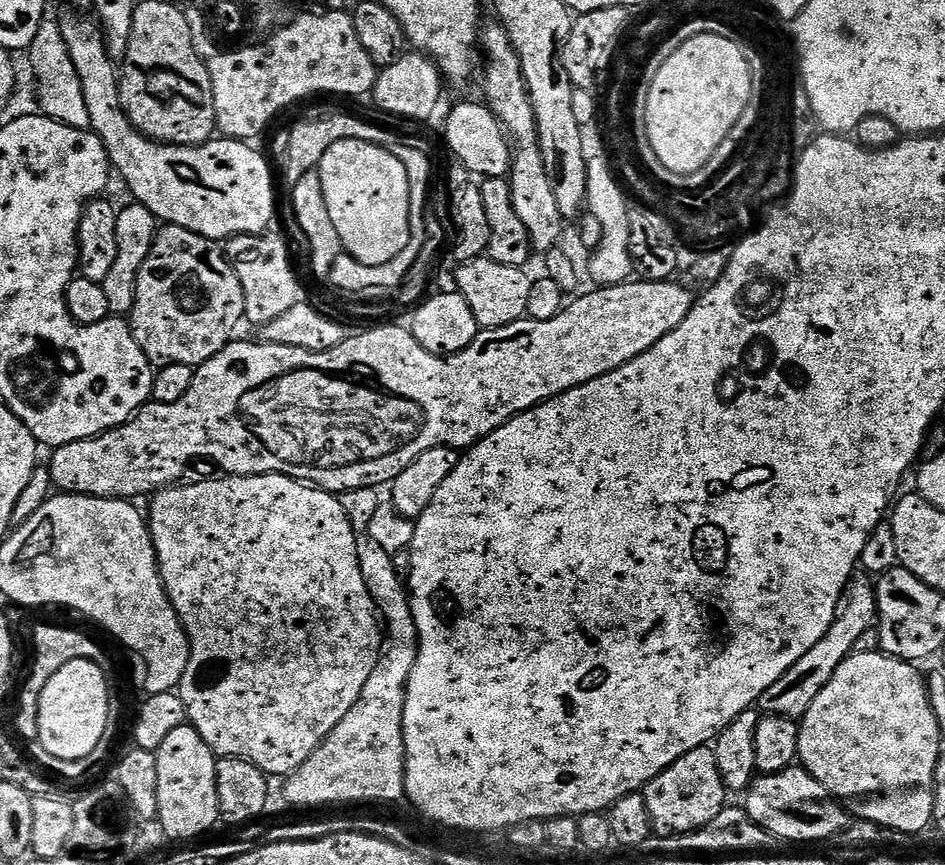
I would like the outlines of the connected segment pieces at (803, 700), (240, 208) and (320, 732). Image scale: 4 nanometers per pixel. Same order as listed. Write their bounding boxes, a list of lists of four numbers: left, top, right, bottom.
[[759,578,877,722],[59,15,274,242],[146,472,384,778]]

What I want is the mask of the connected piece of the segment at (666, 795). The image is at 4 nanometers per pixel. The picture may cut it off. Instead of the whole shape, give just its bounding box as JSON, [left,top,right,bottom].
[642,746,726,836]

